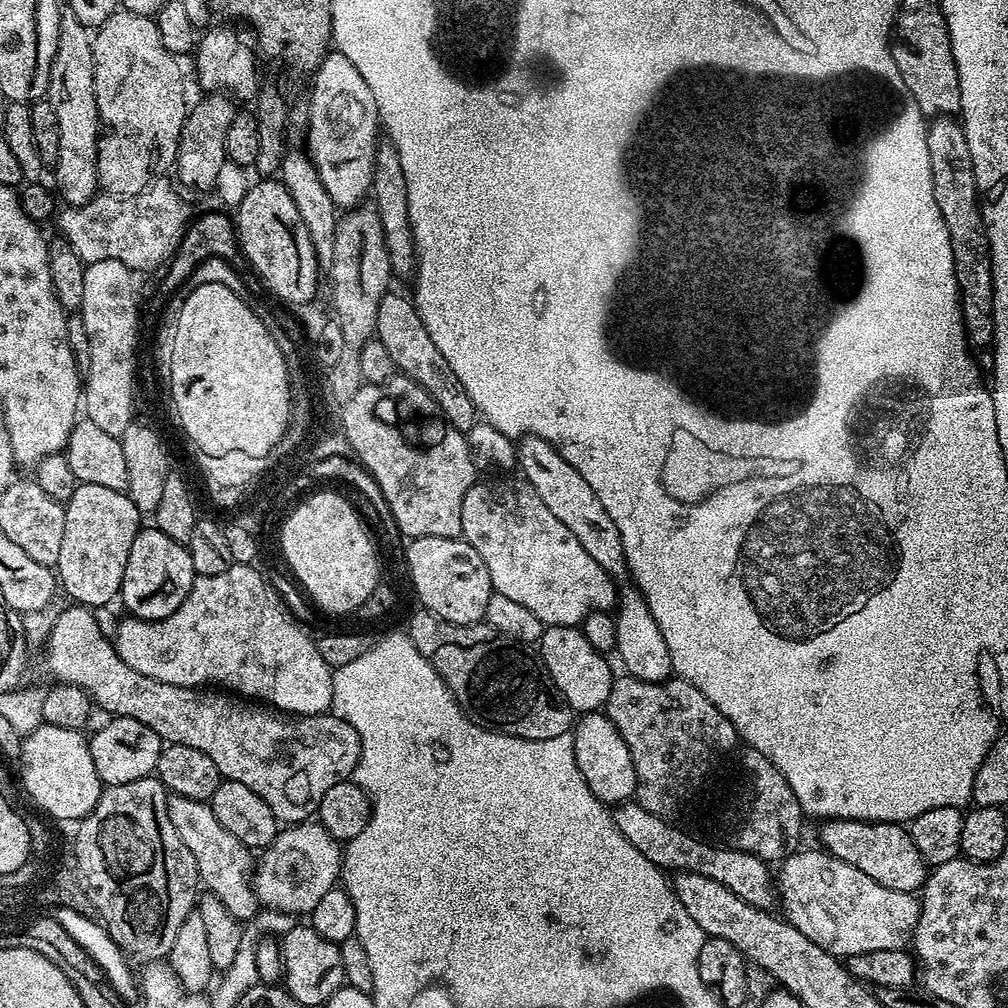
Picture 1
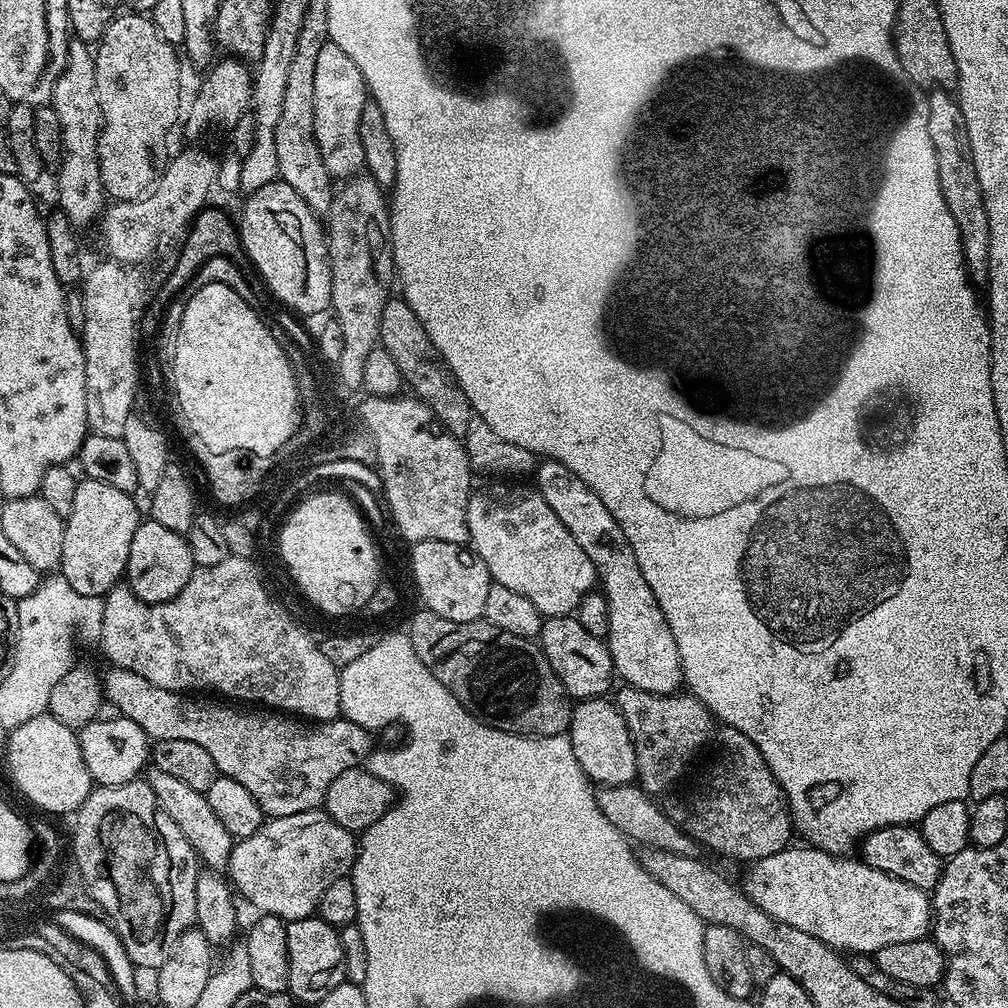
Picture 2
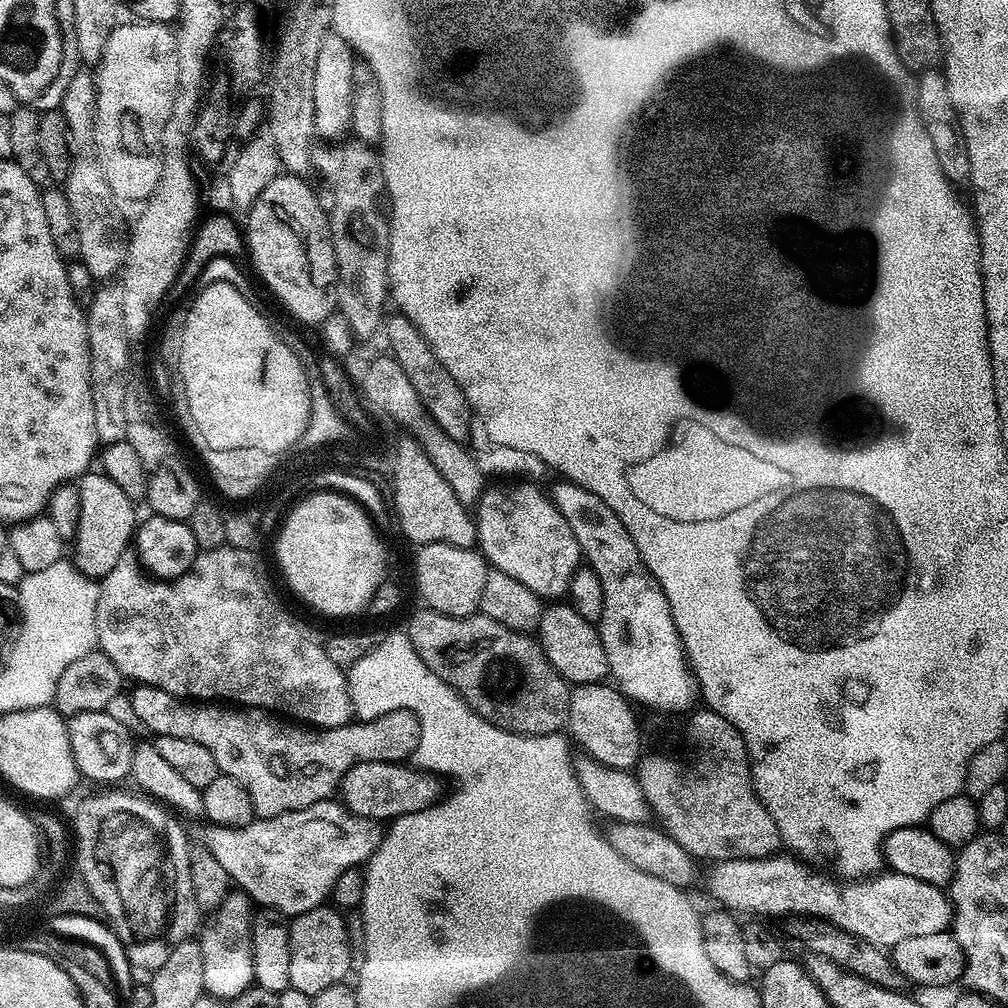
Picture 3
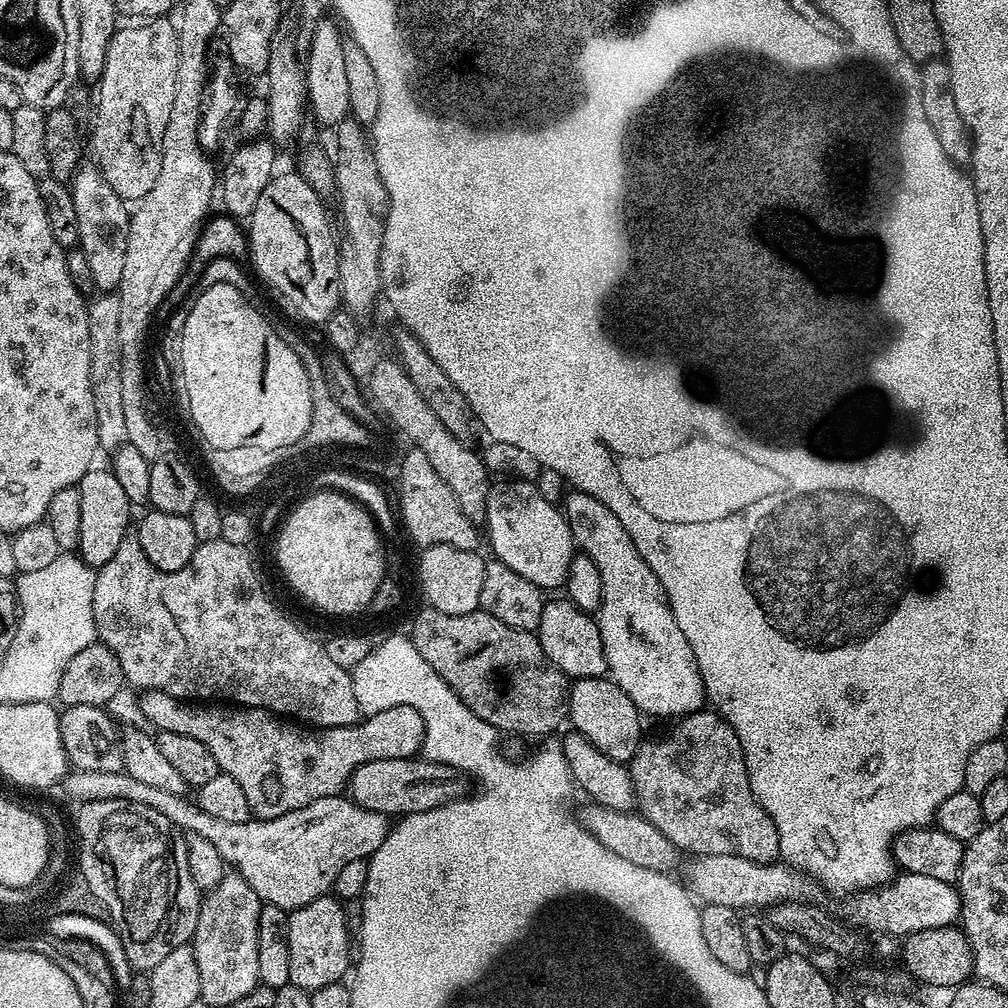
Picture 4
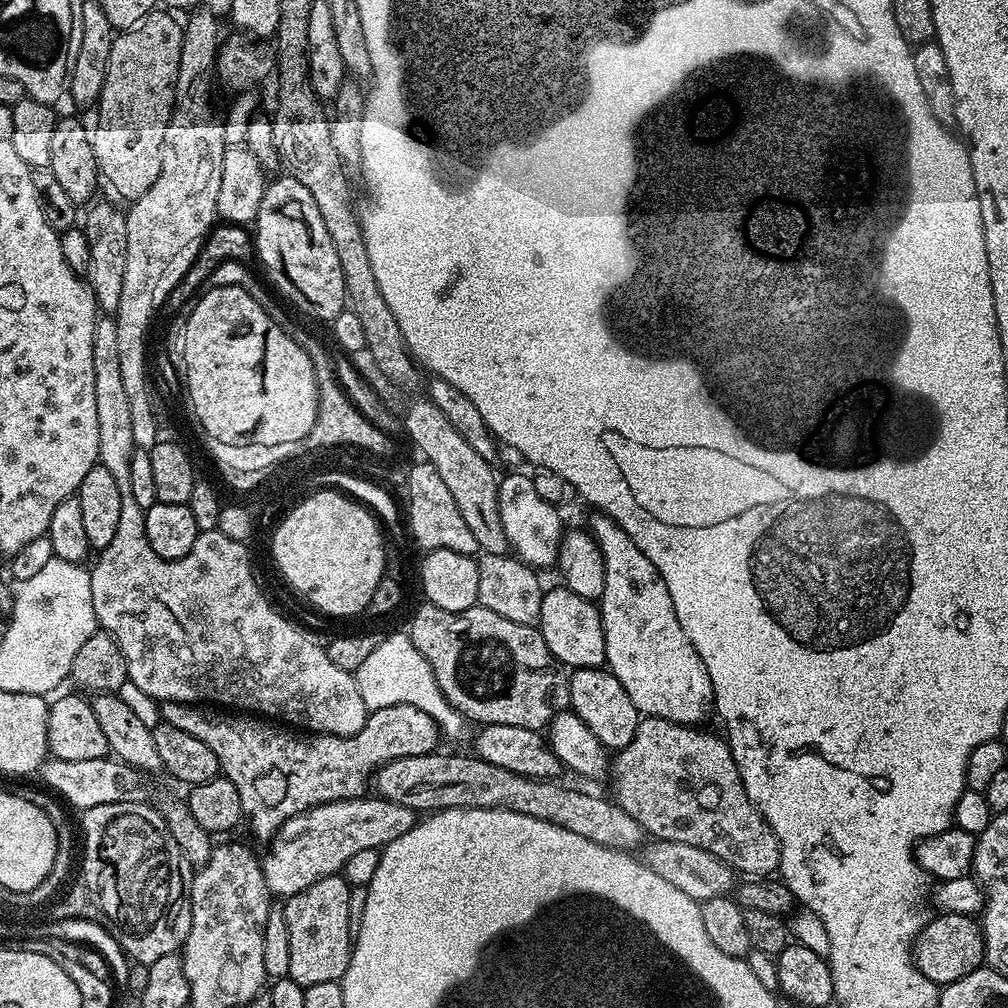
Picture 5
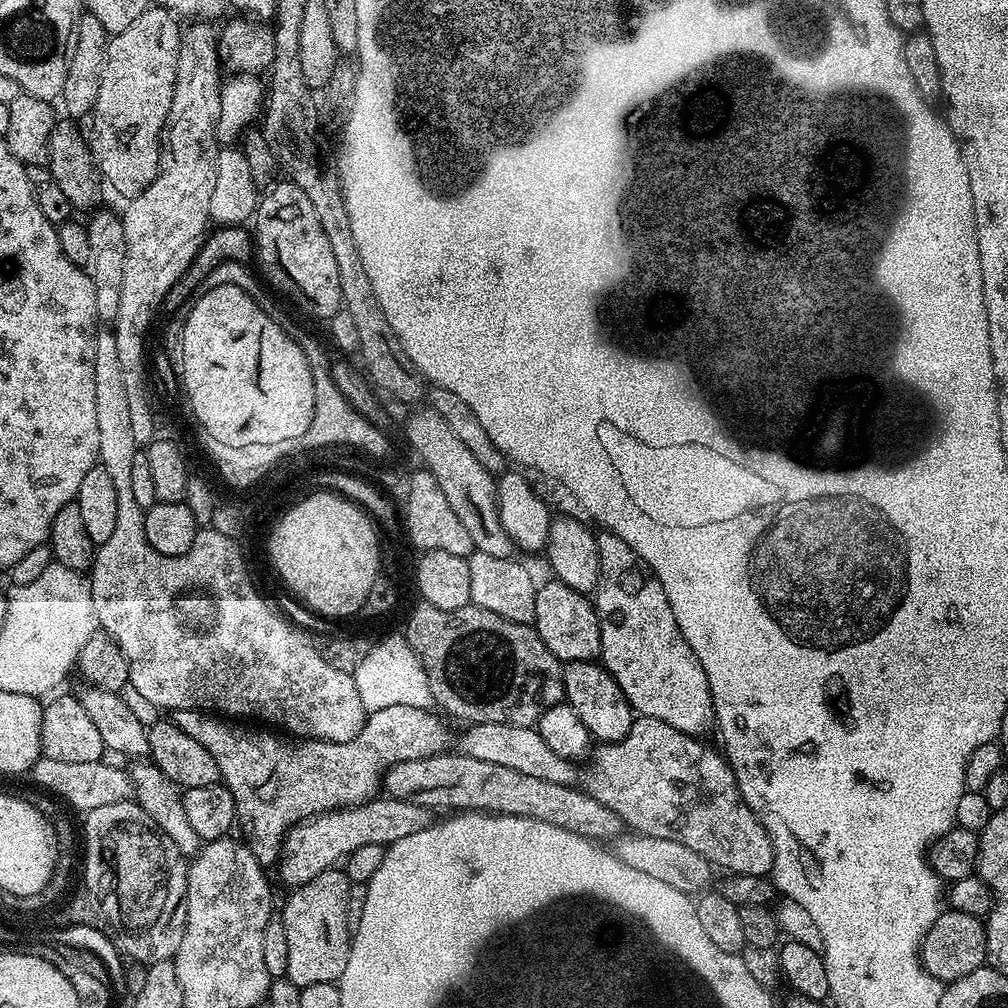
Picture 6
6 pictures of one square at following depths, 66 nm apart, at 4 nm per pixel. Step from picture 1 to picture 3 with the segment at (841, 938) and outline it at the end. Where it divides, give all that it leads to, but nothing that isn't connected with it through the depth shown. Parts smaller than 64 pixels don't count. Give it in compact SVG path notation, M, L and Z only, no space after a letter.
M792 854L763 856L757 860L721 860L712 872L712 896L721 900L723 907L740 912L757 912L757 917L784 916L783 918L815 918L827 920L834 926L862 938L881 948L891 948L907 938L919 935L938 934L951 927L952 910L947 893L932 883L907 877L906 874L886 870L865 875L863 878L848 878L845 884L839 884L835 875L827 876L819 872L819 867L805 862Z

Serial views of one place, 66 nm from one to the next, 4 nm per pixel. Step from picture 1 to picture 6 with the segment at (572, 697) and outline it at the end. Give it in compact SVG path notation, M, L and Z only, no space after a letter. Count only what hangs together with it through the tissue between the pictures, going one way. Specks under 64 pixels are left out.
M558 579L549 581L549 584L541 583L536 590L534 627L537 634L561 662L595 661L600 655L600 619L596 617L593 601L585 593L566 586Z

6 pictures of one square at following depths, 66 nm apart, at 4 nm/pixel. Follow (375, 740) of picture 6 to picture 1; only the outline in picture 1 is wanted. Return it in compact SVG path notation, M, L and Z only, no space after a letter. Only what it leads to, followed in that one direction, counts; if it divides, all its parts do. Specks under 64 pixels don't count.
M76 606L71 610L70 682L99 705L90 710L84 723L89 733L110 726L113 716L129 716L150 726L161 741L194 746L214 761L223 779L250 786L270 806L277 821L288 826L315 817L326 790L351 777L360 757L360 739L350 722L334 714L293 716L224 690L183 688L146 678L122 662L115 643L100 633L93 609Z

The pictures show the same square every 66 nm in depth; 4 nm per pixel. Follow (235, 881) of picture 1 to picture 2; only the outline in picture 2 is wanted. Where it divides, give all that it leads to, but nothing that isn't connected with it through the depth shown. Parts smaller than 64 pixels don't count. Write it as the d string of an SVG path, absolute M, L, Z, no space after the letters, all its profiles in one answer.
M155 766L147 769L146 779L148 785L154 790L162 810L166 810L170 818L174 818L178 830L182 830L182 834L188 839L192 849L196 851L199 863L208 870L227 869L234 837L226 830L226 826L222 826L222 822L218 822L214 810L210 810L207 795L186 786L186 782L181 782L178 778L170 778L170 774L166 774L165 771Z

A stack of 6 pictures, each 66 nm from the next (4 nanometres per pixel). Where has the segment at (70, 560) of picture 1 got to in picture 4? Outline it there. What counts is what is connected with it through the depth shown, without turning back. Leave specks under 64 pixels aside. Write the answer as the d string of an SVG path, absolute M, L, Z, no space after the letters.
M93 466L80 479L79 490L82 494L82 530L78 555L89 568L98 570L114 558L118 546L122 546L124 537L129 535L128 519L134 512L134 505L126 498L118 478L107 468Z

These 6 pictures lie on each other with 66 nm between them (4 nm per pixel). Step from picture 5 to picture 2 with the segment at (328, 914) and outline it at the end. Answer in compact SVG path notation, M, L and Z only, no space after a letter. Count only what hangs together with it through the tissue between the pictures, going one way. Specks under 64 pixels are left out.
M318 914L301 920L287 921L286 949L289 950L289 984L287 991L293 1001L300 1000L308 1006L314 1006L334 986L345 983L345 965L343 944L340 933L333 924L328 924Z

